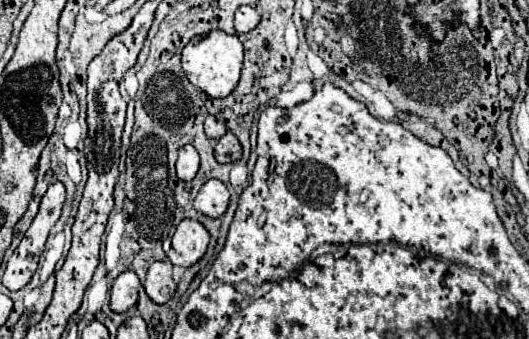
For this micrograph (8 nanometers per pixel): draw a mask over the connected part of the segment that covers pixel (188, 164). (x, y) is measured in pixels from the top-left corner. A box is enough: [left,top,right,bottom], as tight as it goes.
[177,145,199,181]

